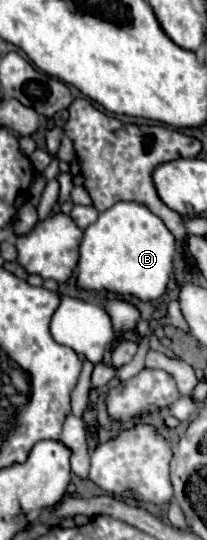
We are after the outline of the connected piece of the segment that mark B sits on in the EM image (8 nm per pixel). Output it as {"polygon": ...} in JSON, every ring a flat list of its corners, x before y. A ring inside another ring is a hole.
{"polygon":[[117,202,99,214,97,222,85,228,79,246,77,290,111,292,119,296,133,296,141,302,161,298,171,274,175,254,173,236,143,204]]}

